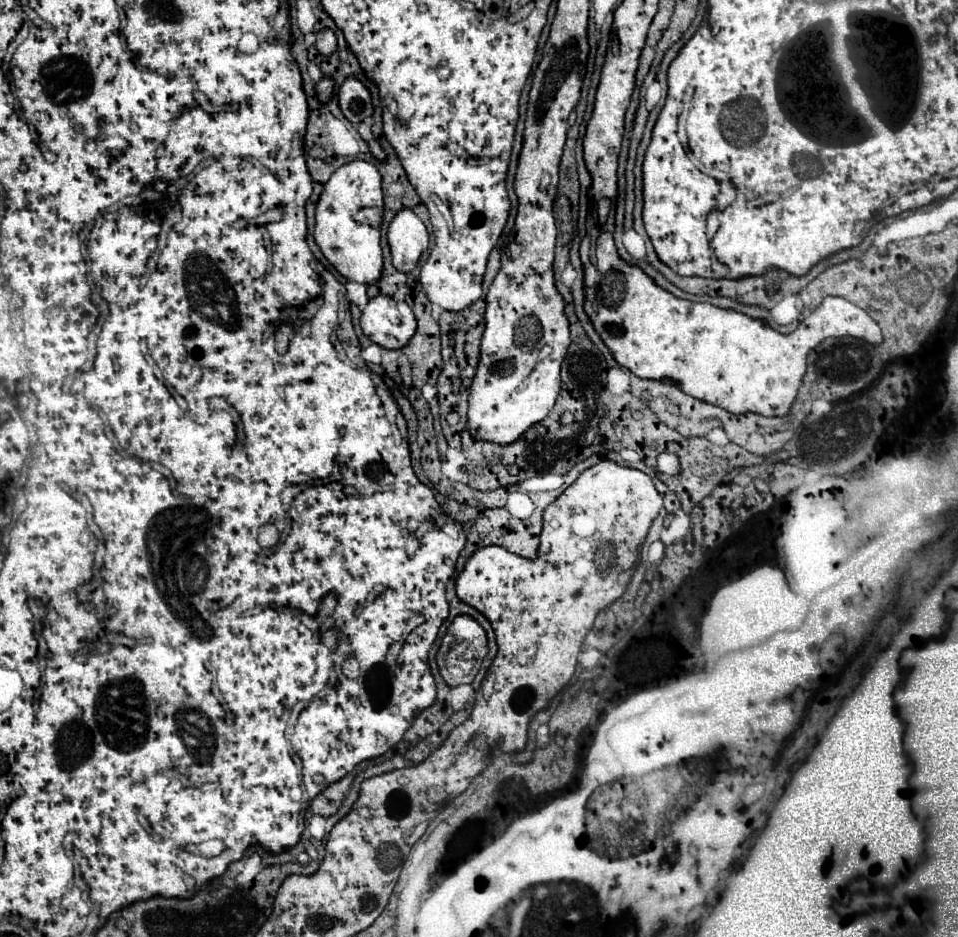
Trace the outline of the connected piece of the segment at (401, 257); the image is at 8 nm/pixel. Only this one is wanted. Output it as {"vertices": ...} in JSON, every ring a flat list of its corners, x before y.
{"vertices":[[399,211,389,225,387,241,391,247,395,269,413,271,419,255,429,245,429,233,423,221,413,211]]}

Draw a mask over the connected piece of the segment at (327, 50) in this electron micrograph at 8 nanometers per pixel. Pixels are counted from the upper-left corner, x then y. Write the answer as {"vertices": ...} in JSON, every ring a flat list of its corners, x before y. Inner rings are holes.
{"vertices":[[323,29,317,33,317,51,321,55,333,55,337,51,337,39,331,29]]}

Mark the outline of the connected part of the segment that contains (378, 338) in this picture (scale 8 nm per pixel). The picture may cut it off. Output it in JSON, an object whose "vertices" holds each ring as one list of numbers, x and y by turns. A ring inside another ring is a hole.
{"vertices":[[377,295,369,299,367,307,361,315,361,329,363,333,377,345,385,349,393,349,393,331,397,329,411,331,409,337,405,337,405,345,417,331,417,319,407,303,397,303,395,299,387,295]]}

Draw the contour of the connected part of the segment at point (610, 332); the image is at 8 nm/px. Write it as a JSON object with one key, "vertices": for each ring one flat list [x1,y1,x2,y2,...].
{"vertices":[[583,249,581,263,585,269,585,313,593,323,597,335,613,353,615,361,641,379,671,381,679,385,679,389,687,395,717,405,729,413,751,411,765,417,787,415,797,397,801,377,807,369,807,353,827,337,851,335,873,345,883,341,881,329,869,317,869,313,841,297,827,297,809,317,799,323,797,331,781,335,765,323,737,311,727,311,709,303,693,303,673,297,671,293,657,287,639,267,625,265,615,251,609,253]]}

